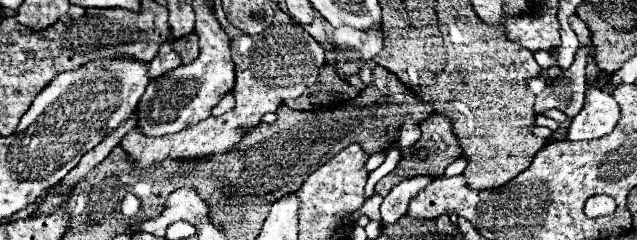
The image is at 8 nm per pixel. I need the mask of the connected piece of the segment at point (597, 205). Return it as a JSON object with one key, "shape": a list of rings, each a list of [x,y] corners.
{"shape":[[[595,195],[585,203],[585,214],[587,217],[597,217],[597,215],[613,213],[616,210],[616,202],[607,195]]]}

